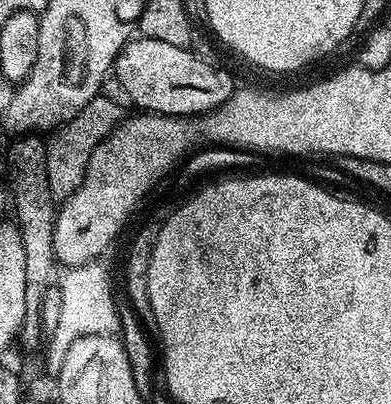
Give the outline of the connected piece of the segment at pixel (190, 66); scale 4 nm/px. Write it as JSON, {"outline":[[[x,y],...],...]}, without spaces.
{"outline":[[[137,35],[129,39],[124,49],[116,55],[114,80],[124,87],[124,92],[137,104],[137,109],[155,112],[158,116],[186,116],[194,118],[218,107],[232,97],[232,76],[224,68],[203,60],[191,47],[170,46],[158,38]]]}

